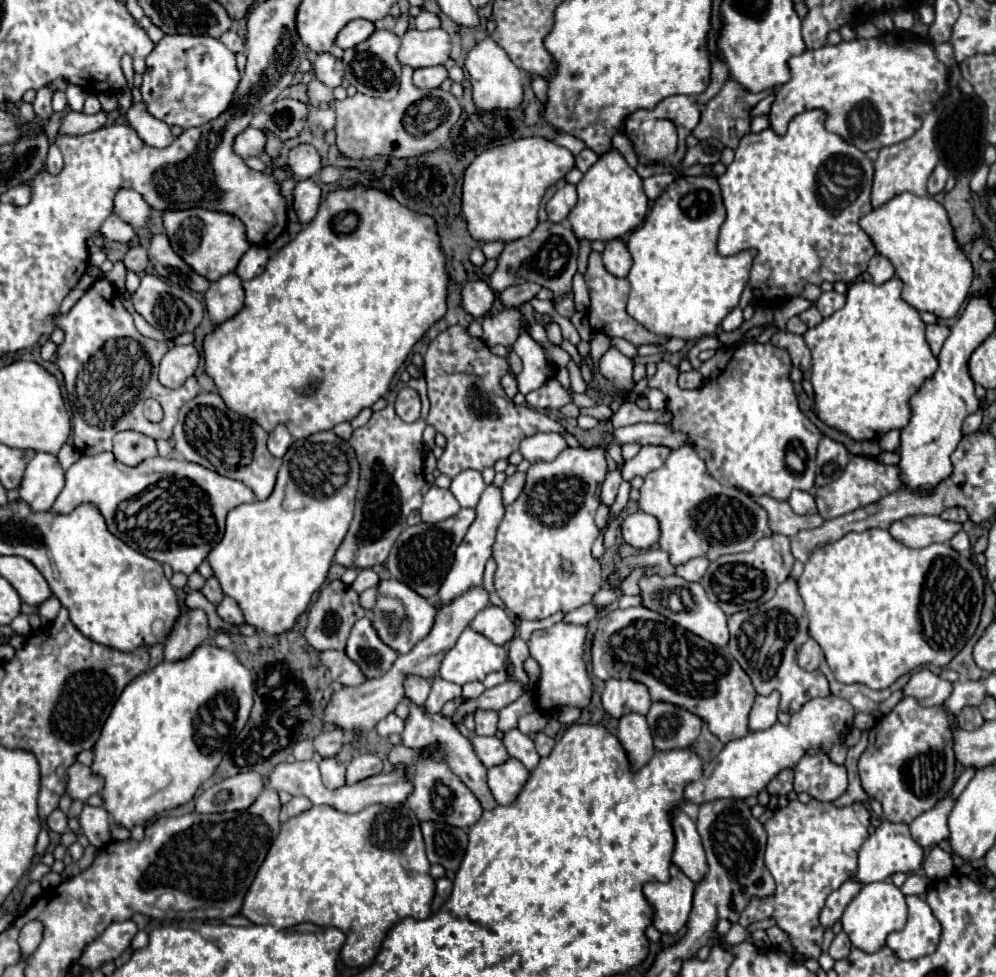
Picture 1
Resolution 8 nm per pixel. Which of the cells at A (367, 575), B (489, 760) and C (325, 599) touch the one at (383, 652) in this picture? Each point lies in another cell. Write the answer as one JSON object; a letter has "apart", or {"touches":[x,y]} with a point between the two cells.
{"A":"apart","B":"apart","C":{"touches":[351,629]}}

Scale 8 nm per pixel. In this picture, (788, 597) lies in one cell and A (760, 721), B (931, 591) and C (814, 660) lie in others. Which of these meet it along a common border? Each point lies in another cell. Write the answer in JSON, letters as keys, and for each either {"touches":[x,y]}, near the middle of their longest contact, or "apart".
{"A":{"touches":[769,694]},"B":{"touches":[804,607]},"C":{"touches":[797,661]}}

